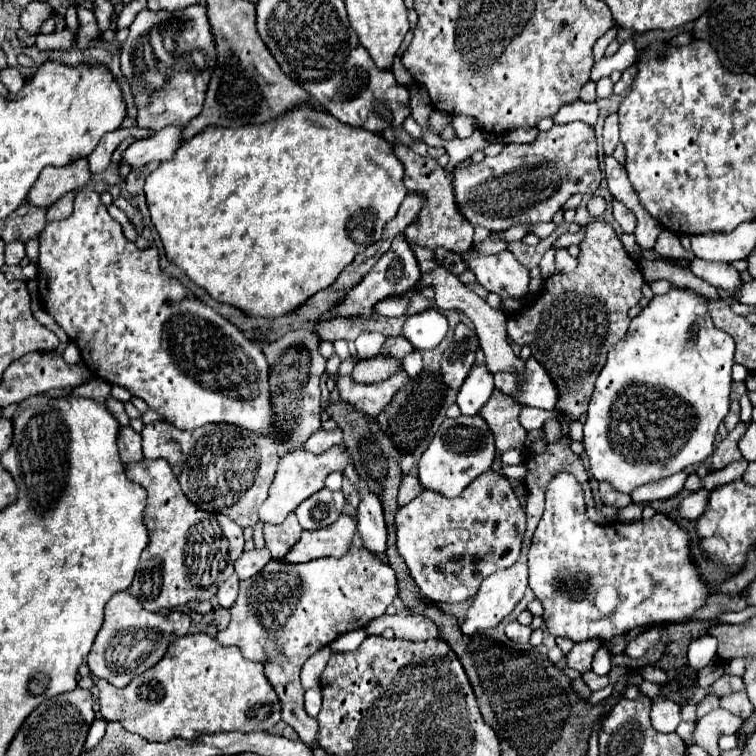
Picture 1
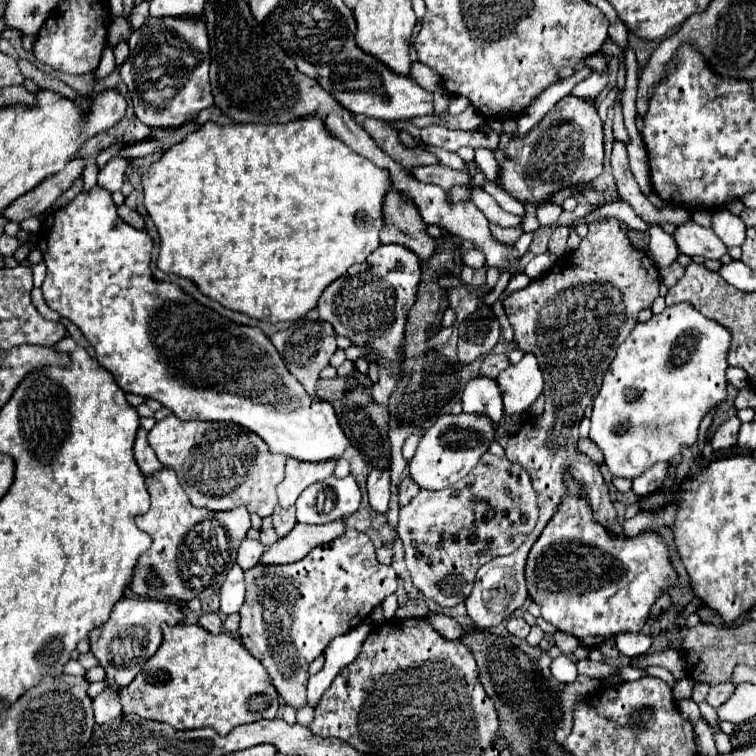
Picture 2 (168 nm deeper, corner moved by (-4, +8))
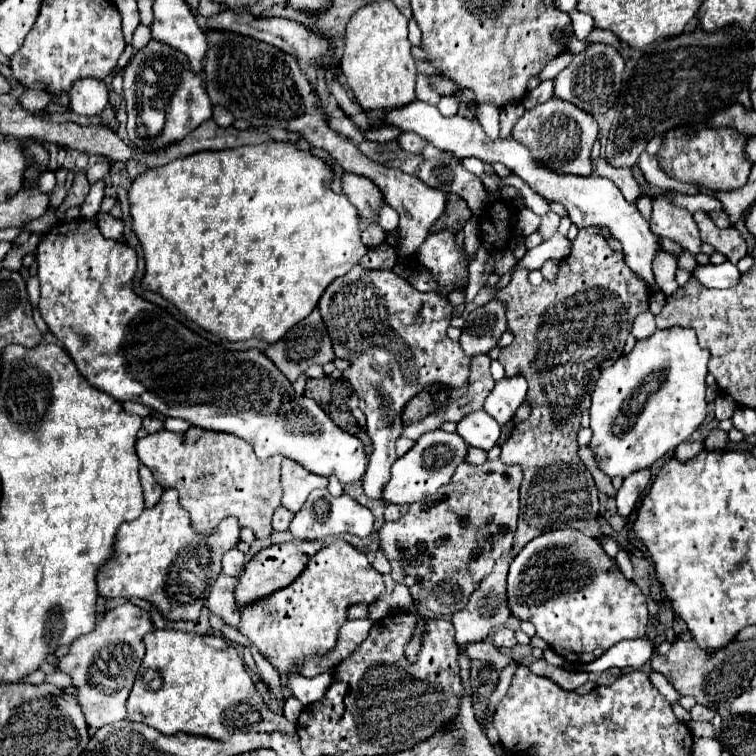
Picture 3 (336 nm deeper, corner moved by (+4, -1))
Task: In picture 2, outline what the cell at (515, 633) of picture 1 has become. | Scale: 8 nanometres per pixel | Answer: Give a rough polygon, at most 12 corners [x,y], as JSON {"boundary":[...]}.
{"boundary":[[523,617],[507,619],[507,631],[525,639],[531,627]]}

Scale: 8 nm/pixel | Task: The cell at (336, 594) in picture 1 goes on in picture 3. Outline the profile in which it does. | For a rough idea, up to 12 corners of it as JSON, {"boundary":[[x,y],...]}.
{"boundary":[[345,540],[247,606],[239,632],[281,672],[335,646],[385,592]]}

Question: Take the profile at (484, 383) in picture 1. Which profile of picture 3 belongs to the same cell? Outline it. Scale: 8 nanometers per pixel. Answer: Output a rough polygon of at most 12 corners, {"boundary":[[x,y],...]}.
{"boundary":[[483,410],[457,424],[457,434],[473,448],[491,450],[499,424]]}

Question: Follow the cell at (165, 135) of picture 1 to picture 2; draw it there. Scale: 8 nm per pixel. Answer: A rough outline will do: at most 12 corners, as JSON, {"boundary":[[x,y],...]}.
{"boundary":[[113,157],[101,171],[97,185],[119,191],[131,159]]}

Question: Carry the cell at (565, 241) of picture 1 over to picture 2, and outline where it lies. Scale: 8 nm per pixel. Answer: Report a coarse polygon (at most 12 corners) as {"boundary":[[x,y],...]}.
{"boundary":[[559,225],[549,239],[549,253],[565,253],[569,227]]}

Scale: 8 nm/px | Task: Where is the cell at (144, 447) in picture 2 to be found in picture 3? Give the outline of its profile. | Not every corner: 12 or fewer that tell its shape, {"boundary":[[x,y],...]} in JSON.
{"boundary":[[141,466],[145,508],[153,508],[163,494],[151,470]]}

